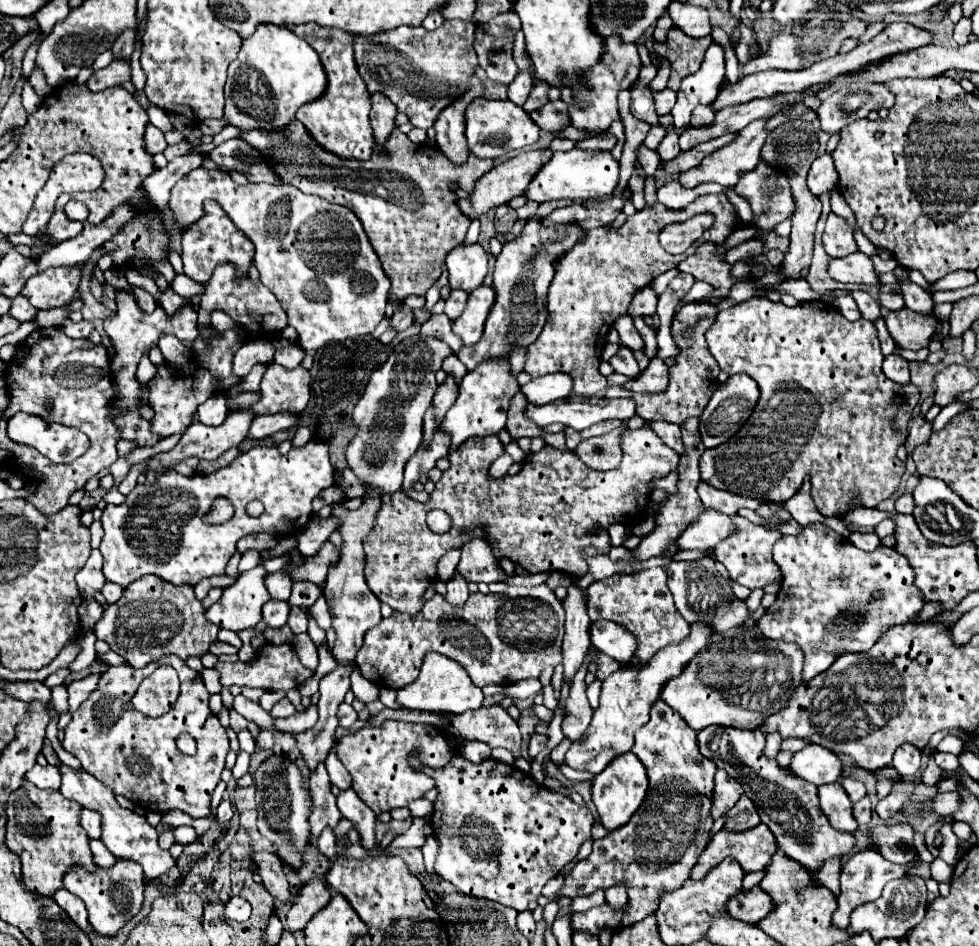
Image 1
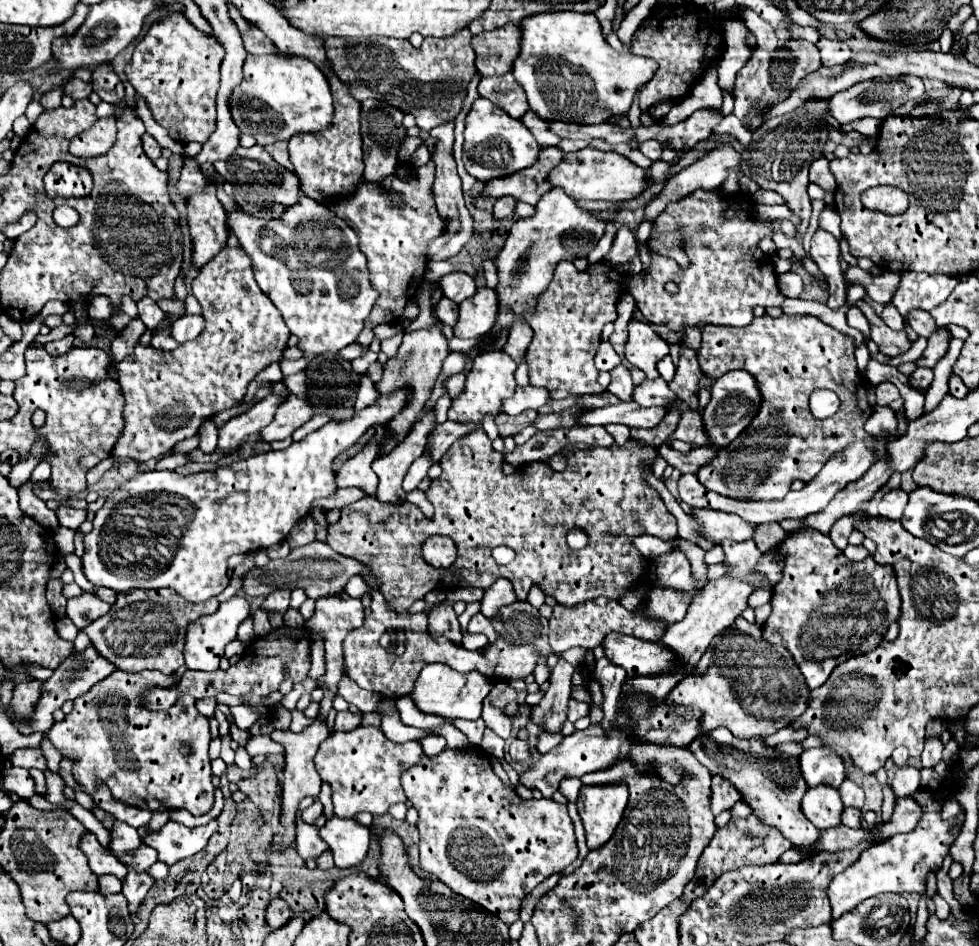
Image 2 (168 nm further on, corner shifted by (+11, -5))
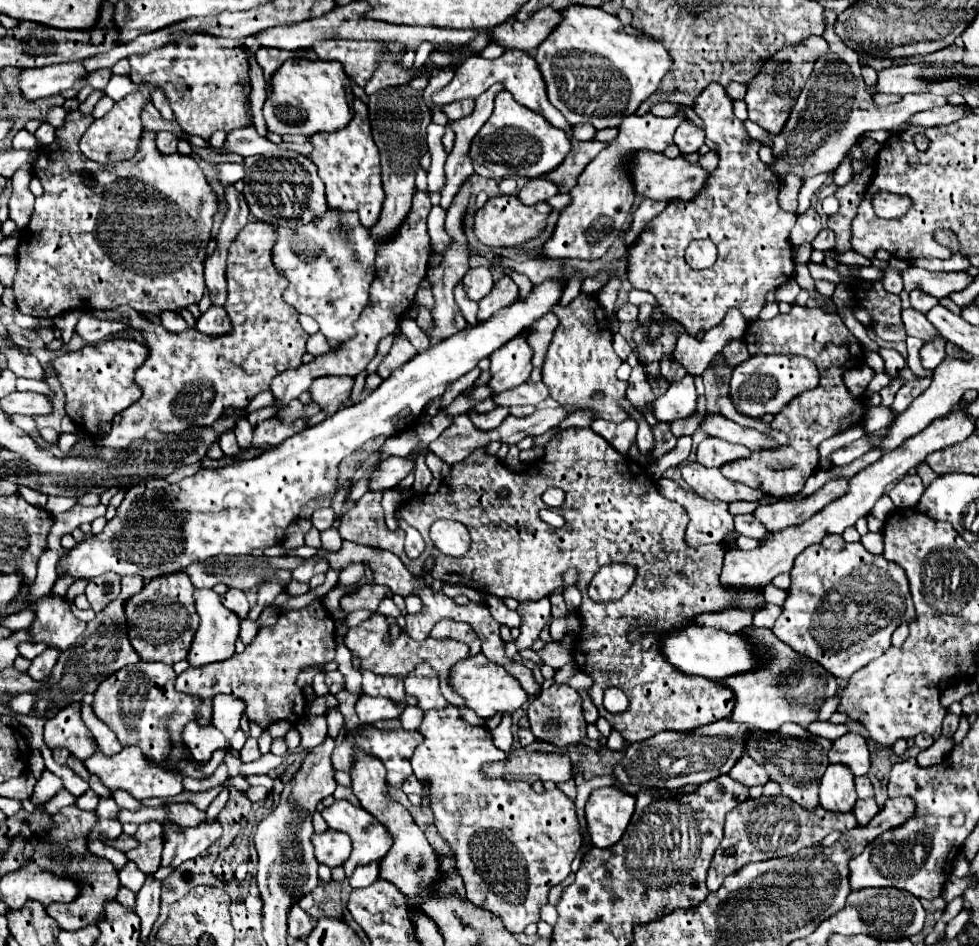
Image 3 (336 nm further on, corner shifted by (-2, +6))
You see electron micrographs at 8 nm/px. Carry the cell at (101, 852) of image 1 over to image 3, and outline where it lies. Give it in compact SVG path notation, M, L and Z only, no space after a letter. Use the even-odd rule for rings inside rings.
M121 887L121 889L119 889L117 901L119 901L125 909L129 909L129 911L133 911L133 907L135 907L135 895L133 895L133 891L129 891L127 887Z

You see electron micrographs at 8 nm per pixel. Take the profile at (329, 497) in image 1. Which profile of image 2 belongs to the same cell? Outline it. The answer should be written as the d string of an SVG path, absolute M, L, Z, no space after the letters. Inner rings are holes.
M344 488L344 490L336 490L330 498L328 498L328 508L344 508L356 500L360 500L364 494L358 488Z

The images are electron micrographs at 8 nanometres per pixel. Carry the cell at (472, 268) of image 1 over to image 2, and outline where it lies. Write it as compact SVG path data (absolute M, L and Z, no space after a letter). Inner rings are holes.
M462 270L450 272L450 274L442 276L440 278L440 288L442 288L444 296L450 298L456 304L464 302L466 298L474 296L474 292L476 292L476 284L474 284L472 276L466 274L466 272L462 272Z

